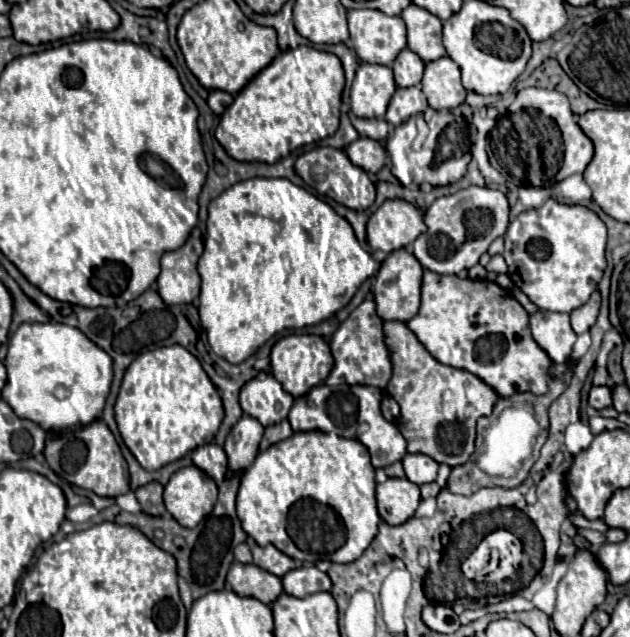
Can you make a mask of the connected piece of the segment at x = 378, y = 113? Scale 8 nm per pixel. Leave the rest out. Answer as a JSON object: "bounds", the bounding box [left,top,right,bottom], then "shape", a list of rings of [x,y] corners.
{"bounds":[352,62,396,118],"shape":[[[362,62],[352,84],[352,112],[362,118],[384,118],[386,106],[396,90],[392,68]]]}

